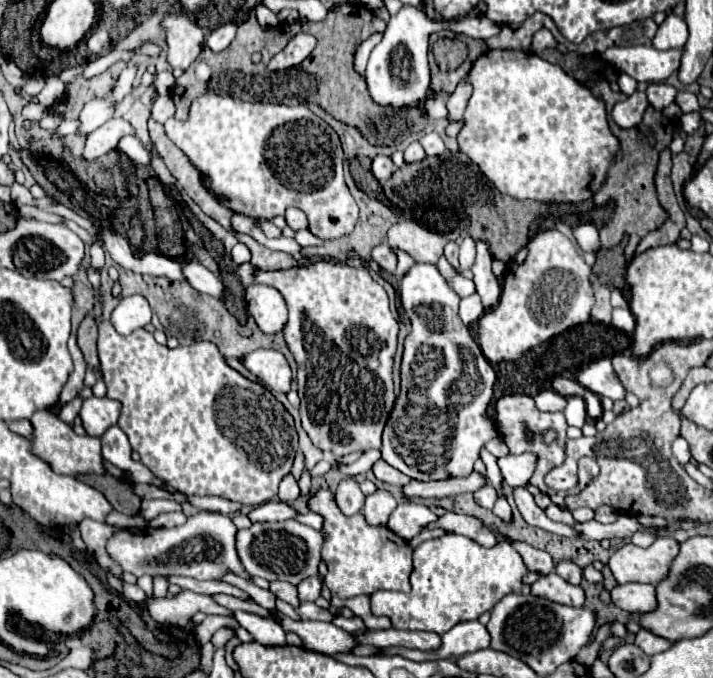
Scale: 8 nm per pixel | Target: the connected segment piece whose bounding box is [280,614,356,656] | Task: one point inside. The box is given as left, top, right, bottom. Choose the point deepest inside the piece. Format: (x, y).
(320, 636)

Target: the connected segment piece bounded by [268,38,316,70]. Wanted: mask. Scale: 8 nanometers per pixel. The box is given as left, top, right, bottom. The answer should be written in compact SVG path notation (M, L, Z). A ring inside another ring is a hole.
M316 38L314 40L290 40L288 46L270 60L268 68L270 70L284 70L284 68L296 66L302 60L306 60L314 48L316 48Z

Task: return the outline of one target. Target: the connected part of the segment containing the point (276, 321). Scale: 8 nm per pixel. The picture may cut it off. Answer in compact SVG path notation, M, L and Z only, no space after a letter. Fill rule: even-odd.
M250 284L246 288L248 314L256 320L262 332L276 334L286 324L286 302L282 294L264 284Z

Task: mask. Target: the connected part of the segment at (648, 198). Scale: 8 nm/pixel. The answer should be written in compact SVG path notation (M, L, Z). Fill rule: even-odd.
M648 106L642 122L636 128L622 130L610 120L612 132L622 142L622 152L618 152L616 162L612 164L608 172L608 180L600 188L600 192L594 194L594 204L608 204L614 202L614 216L608 226L600 230L600 242L604 248L616 246L624 234L638 234L646 236L650 230L656 230L664 224L668 218L666 210L658 204L656 198L656 186L654 186L654 174L658 168L658 156L668 144L672 142L674 126L668 120L662 120L662 114Z

